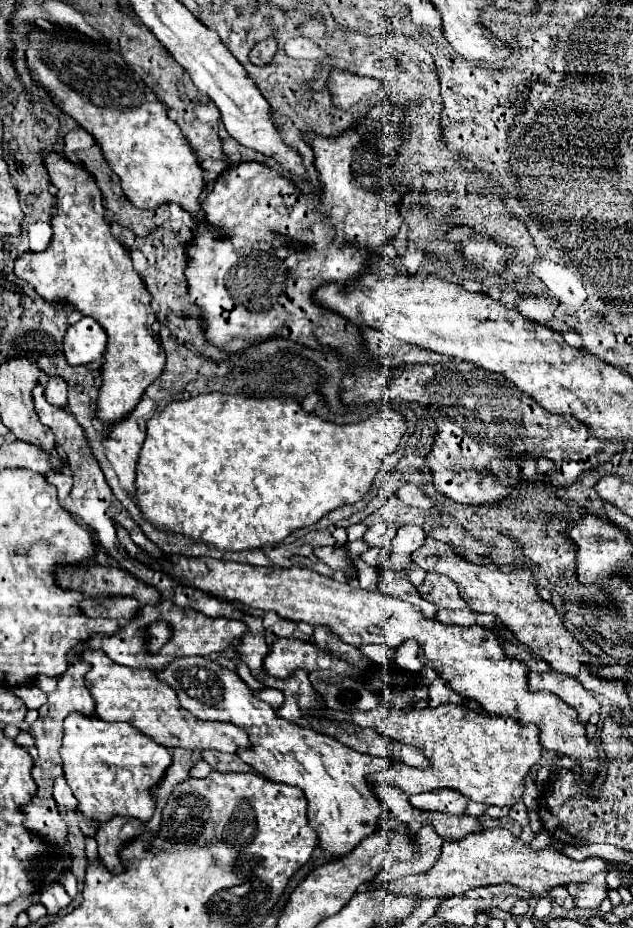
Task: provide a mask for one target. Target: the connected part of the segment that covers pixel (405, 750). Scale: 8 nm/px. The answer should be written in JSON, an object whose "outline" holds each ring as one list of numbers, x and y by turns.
{"outline":[[391,741,391,757,397,759,397,761,403,761,407,765,413,765,413,767,427,767,427,759,423,753,419,753,415,747,411,745,401,745,401,743,395,743]]}

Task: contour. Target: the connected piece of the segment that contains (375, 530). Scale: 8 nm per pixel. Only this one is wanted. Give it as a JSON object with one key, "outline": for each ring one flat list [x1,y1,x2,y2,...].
{"outline":[[381,521,381,523,375,523,373,527,367,529,367,533,363,535,363,541,369,547,383,547,383,545,387,545,395,537,395,531,397,531,395,523]]}

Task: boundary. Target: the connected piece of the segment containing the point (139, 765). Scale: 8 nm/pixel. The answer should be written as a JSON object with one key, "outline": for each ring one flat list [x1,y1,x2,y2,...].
{"outline":[[71,713,65,717,65,737,61,745,61,759,67,785,79,801,79,811,95,821,107,821,113,815,151,819,155,801,149,789,159,783,165,769,171,765,167,747,151,741,145,733,133,729,125,721,99,721,99,717,83,717]]}

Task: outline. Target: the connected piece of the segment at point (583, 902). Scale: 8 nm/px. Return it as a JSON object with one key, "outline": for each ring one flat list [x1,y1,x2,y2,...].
{"outline":[[599,873,587,885,567,885,569,895,577,907,599,907,607,897,607,873]]}

